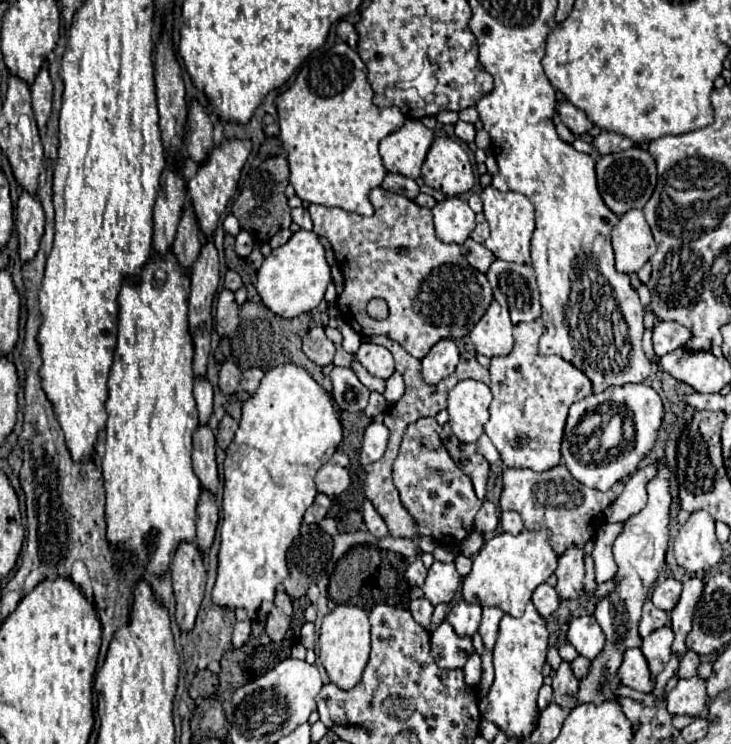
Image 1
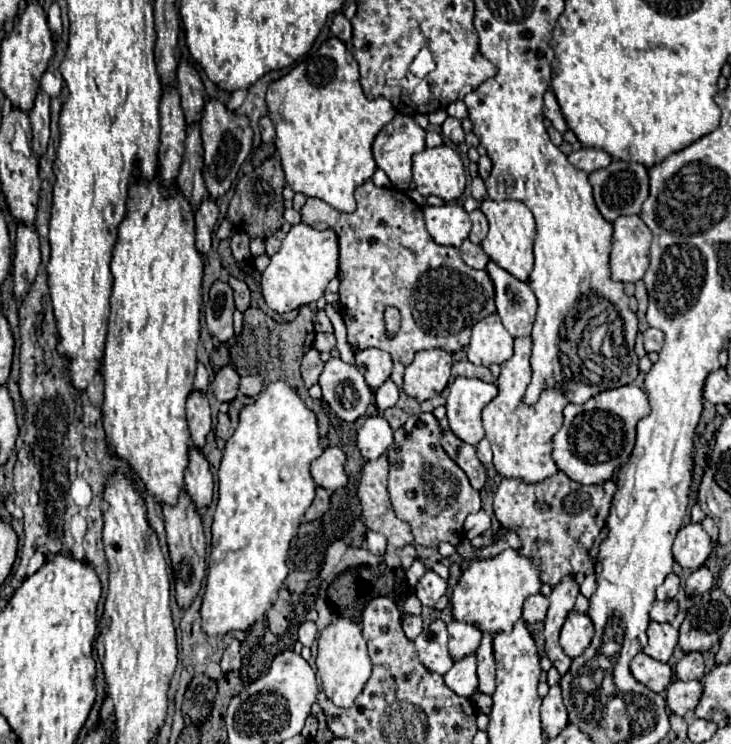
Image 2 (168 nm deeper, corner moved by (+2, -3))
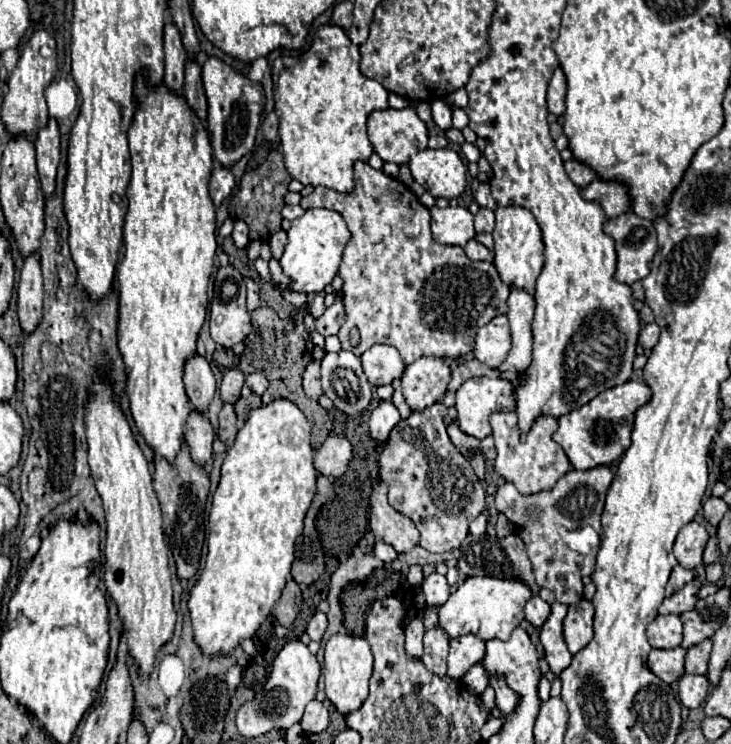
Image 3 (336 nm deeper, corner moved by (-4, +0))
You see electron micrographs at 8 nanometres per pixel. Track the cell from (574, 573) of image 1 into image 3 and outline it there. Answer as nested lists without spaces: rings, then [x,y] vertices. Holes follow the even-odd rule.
[[[553,603],[551,605],[551,615],[541,627],[541,645],[545,649],[545,661],[551,667],[555,675],[559,675],[563,669],[571,665],[573,655],[569,653],[565,641],[563,641],[563,617],[567,615],[567,605]]]

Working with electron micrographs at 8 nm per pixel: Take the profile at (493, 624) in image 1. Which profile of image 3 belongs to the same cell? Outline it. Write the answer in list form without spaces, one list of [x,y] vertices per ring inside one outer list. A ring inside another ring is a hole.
[[[491,677],[489,679],[489,685],[495,689],[495,695],[497,695],[497,707],[503,715],[511,715],[519,703],[519,695],[505,683],[505,681],[499,681],[497,677]]]

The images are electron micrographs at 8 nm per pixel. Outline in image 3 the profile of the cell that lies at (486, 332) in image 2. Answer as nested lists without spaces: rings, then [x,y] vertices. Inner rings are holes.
[[[497,315],[495,319],[491,319],[477,331],[475,339],[475,359],[479,359],[487,367],[499,367],[511,351],[511,333],[507,317]]]

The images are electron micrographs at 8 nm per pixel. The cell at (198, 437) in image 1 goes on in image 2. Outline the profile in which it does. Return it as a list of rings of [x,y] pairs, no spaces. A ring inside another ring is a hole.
[[[191,392],[189,400],[187,400],[187,422],[189,422],[193,448],[203,452],[205,438],[211,430],[211,410],[209,410],[209,402],[207,402],[205,394]]]

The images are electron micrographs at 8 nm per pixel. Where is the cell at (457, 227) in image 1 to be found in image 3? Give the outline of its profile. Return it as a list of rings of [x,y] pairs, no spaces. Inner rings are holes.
[[[433,207],[431,209],[433,239],[443,245],[465,247],[475,237],[473,215],[465,207]]]

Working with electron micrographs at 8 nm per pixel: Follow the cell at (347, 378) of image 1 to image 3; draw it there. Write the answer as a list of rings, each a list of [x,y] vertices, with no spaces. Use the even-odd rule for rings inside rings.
[[[351,351],[327,353],[321,363],[325,395],[347,415],[361,413],[371,401],[371,385],[361,369],[361,359]]]

